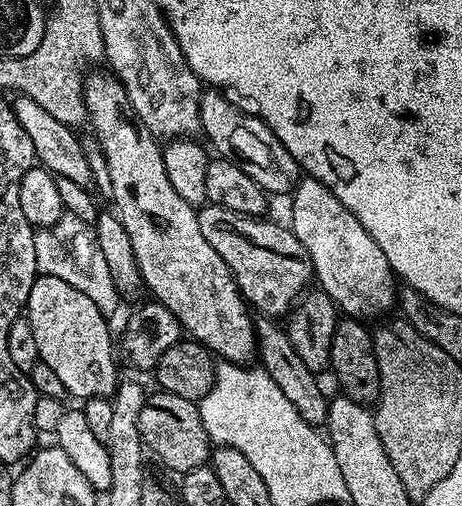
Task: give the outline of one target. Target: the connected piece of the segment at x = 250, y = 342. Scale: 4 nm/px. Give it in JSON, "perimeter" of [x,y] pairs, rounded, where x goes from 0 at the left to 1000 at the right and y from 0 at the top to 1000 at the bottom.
{"perimeter":[[[188,142],[177,162],[177,186],[186,198],[186,225],[190,229],[193,249],[203,251],[203,263],[212,269],[212,287],[221,292],[221,310],[229,316],[229,342],[238,348],[238,381],[247,387],[249,409],[245,407],[245,411],[251,415],[253,429],[264,435],[268,457],[277,457],[277,472],[286,472],[286,504],[294,504],[294,520],[303,528],[310,565],[314,565],[318,573],[325,569],[325,579],[333,585],[327,589],[331,589],[340,601],[364,607],[364,615],[372,615],[372,623],[381,623],[381,630],[394,640],[396,652],[400,652],[418,672],[426,674],[429,680],[444,682],[457,700],[470,702],[481,713],[502,713],[509,717],[548,715],[554,706],[552,628],[548,625],[541,626],[543,613],[537,609],[522,575],[515,573],[515,561],[506,557],[506,545],[498,542],[498,532],[485,520],[485,512],[476,512],[476,504],[468,504],[468,496],[459,496],[459,480],[450,480],[450,472],[442,472],[442,464],[433,457],[433,441],[429,439],[422,407],[398,401],[398,393],[390,393],[390,385],[381,385],[381,377],[372,370],[372,360],[364,356],[364,338],[355,338],[351,287],[338,277],[333,265],[316,257],[316,247],[310,239],[301,239],[299,233],[290,229],[290,213],[277,196],[273,174],[264,170],[262,160],[247,150],[245,142],[227,142],[229,144]]]}

